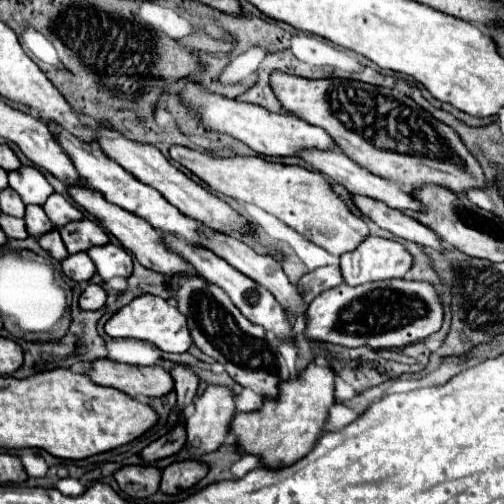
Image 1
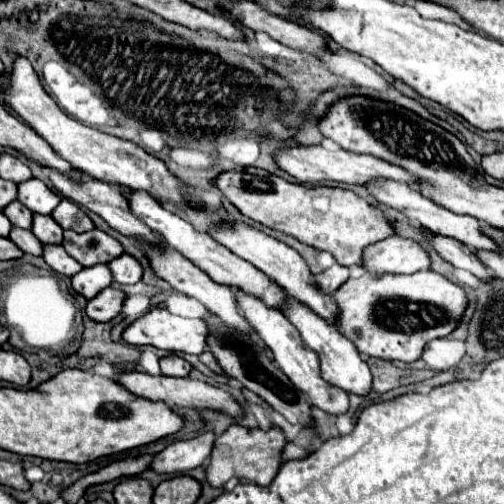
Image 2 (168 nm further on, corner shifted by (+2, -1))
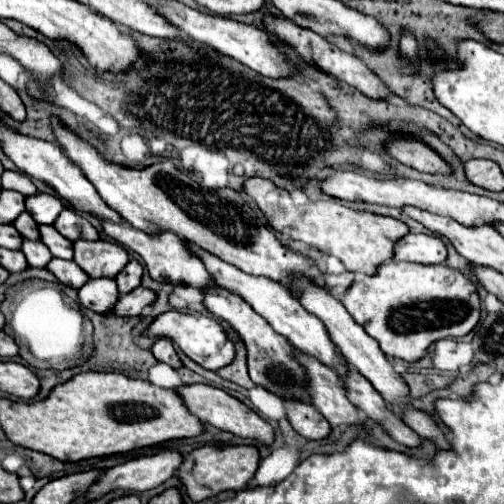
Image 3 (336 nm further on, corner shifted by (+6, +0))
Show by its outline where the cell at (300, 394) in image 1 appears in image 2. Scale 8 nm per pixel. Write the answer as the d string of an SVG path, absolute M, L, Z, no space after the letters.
M232 425L214 441L210 463L206 465L206 479L210 487L224 487L232 477L256 485L268 485L276 477L282 465L280 457L286 443L288 439L278 427L272 427L270 431L262 431L262 429L246 429L242 425Z

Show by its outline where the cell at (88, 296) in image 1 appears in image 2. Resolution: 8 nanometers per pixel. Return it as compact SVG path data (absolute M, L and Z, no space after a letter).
M104 289L102 293L98 293L98 297L94 297L94 301L88 301L86 305L86 315L98 323L106 323L112 321L124 305L126 293L120 289Z

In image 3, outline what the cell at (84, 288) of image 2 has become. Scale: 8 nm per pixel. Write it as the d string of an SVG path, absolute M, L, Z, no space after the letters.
M114 278L88 280L84 288L78 288L78 300L84 308L98 314L106 314L118 300L118 288Z

